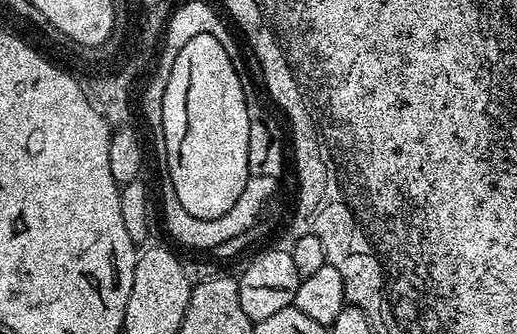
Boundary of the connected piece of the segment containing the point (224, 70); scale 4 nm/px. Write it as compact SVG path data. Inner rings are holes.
M195 38L181 48L175 72L163 95L166 97L166 110L161 125L167 130L168 149L171 152L171 166L165 170L166 177L171 178L169 187L176 192L181 208L185 208L190 215L201 220L213 220L225 215L237 202L249 177L249 120L253 114L247 111L249 94L239 94L235 70L231 70L231 62L227 62L227 54L223 54L215 38Z

